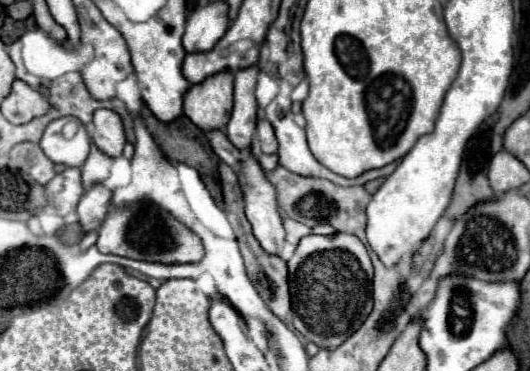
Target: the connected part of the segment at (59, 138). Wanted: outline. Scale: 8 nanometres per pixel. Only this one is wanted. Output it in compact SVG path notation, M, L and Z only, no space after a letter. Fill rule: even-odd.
M60 117L46 127L40 139L40 147L54 163L80 167L88 157L90 137L78 119Z

